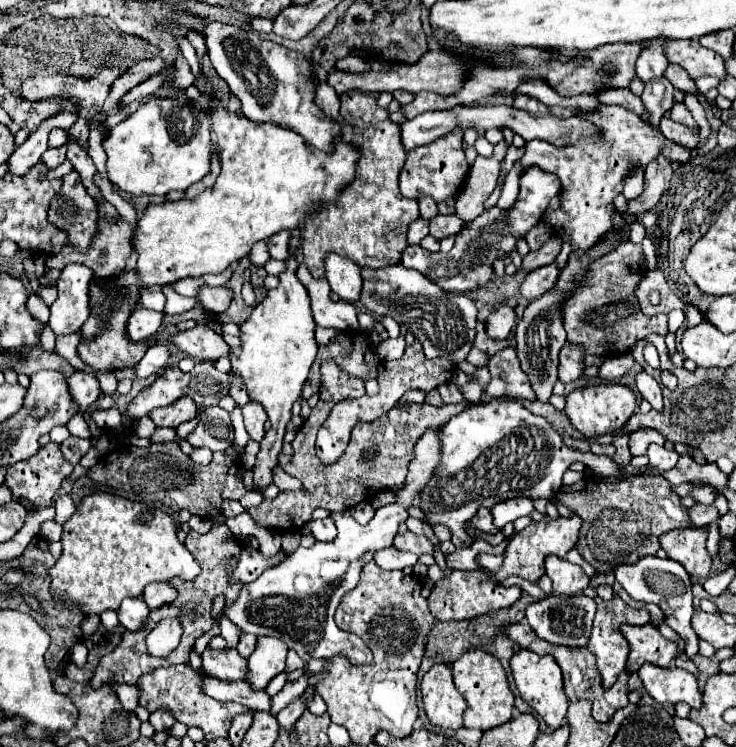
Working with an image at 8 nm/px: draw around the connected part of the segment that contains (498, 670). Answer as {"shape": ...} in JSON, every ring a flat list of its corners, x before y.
{"shape":[[469,650,451,664,451,670,453,670,455,688,467,700,467,710,463,714,463,722,467,728,489,730,489,728,501,726,513,718,515,696,507,682,507,672,495,656,491,656,483,650]]}

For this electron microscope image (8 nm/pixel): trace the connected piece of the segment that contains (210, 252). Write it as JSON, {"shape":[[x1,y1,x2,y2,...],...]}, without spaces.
{"shape":[[175,36,175,40,191,66,191,72,195,76,195,86,209,100,213,140,221,156,221,174,217,182,197,198,149,206,145,214,139,218,137,232,135,232,135,248,139,254,137,274,139,274,141,286,153,286,153,284,161,286,187,276,219,274,231,262,237,262,243,256,247,256,255,242,267,240,271,238,271,234,277,234,279,230,285,230,285,228,293,230,301,226,305,218,309,218,313,212,319,212,325,202,335,202,341,194,341,188,349,186,351,178,355,176,355,166,359,156,359,148,351,142,345,142,343,136,335,138,331,152,321,152,321,150,313,150,303,140,303,136,299,136,293,130,279,128,269,122,267,124,251,122,249,118,243,118,241,112,227,112,221,100,213,94,213,86,209,78,201,72,197,50,191,46,187,36]]}

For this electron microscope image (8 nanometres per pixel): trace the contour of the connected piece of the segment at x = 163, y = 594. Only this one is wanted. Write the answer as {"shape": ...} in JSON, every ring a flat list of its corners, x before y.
{"shape":[[155,582,155,584,151,584,151,586,145,588,143,600,147,602,147,606,151,610,155,610,155,608,159,608,163,604,173,602,175,600,175,590,169,586,169,582,159,582,159,584]]}

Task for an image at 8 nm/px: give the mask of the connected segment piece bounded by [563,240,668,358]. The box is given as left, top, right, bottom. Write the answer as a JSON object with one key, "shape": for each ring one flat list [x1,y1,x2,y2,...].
{"shape":[[623,242,611,254,595,260,591,264,591,274,583,290,577,290,563,306,563,322,567,330,567,340,573,344,583,344,587,354,597,356,619,356,629,352,637,340,647,338,651,332,665,336,668,334,668,317,658,314,647,317,635,298,635,290,645,276,645,254,641,244]]}

